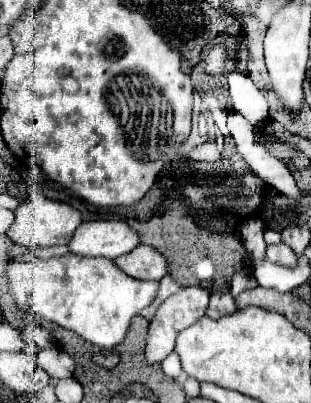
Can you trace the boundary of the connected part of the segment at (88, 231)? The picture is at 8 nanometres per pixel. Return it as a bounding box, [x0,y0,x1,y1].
[68,221,140,259]

